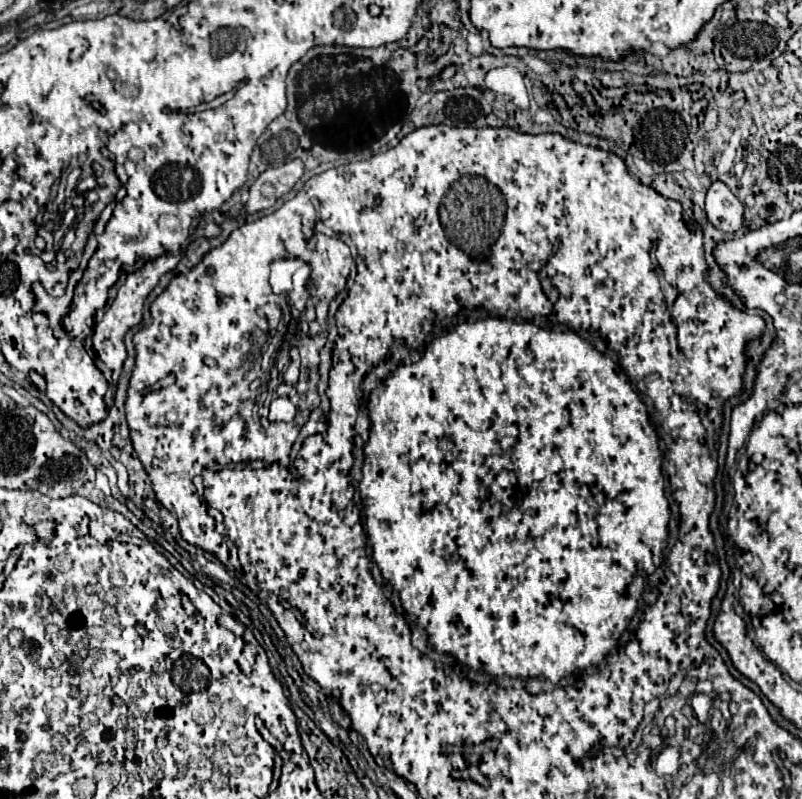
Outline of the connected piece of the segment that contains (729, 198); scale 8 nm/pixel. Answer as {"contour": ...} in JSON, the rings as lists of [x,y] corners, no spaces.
{"contour":[[[723,182],[711,184],[705,202],[709,222],[723,232],[737,232],[743,222],[741,202],[731,194],[731,190]]]}

